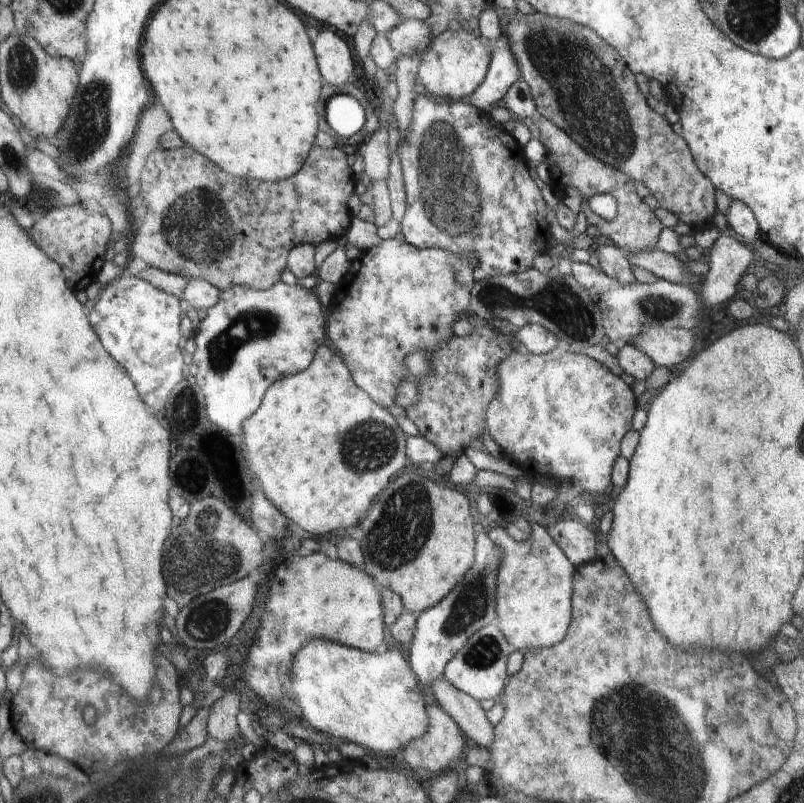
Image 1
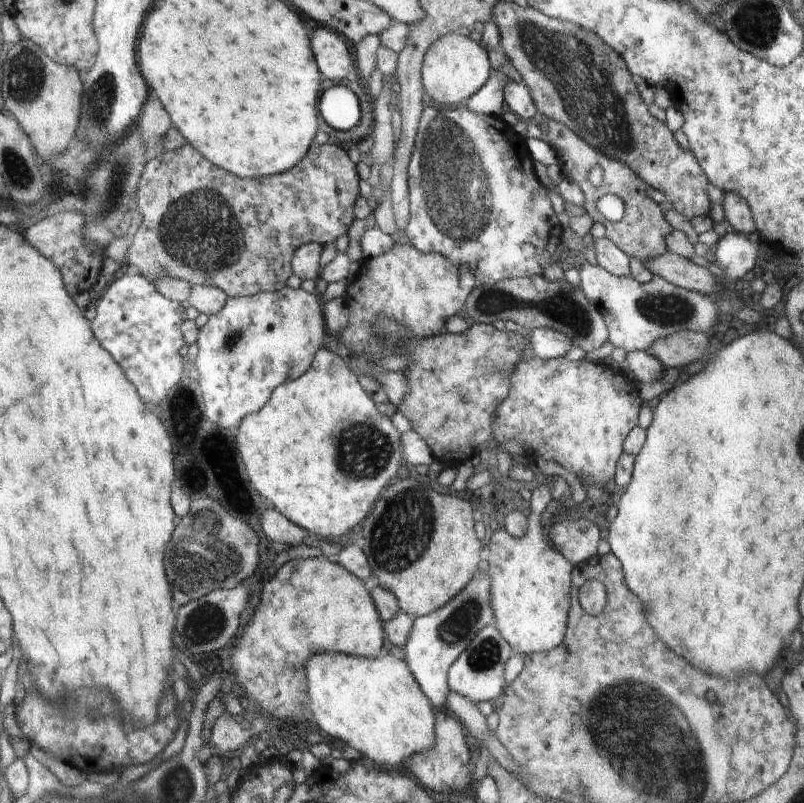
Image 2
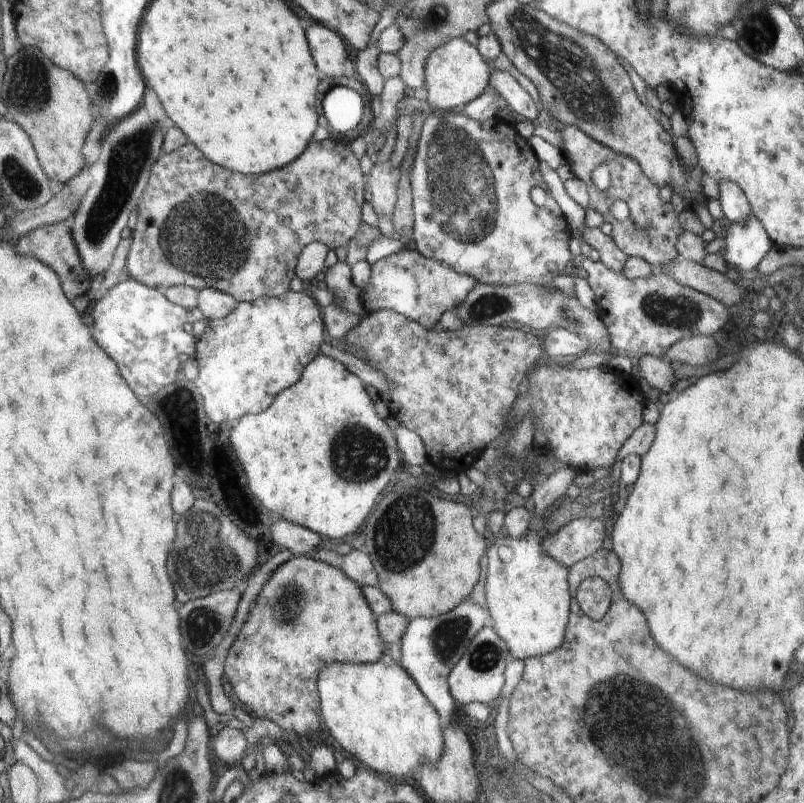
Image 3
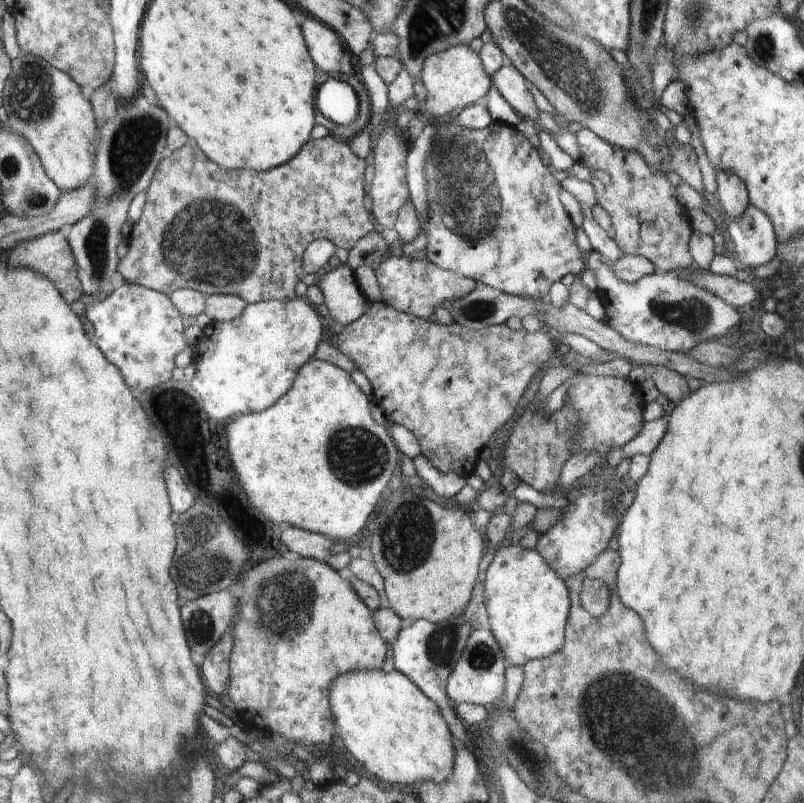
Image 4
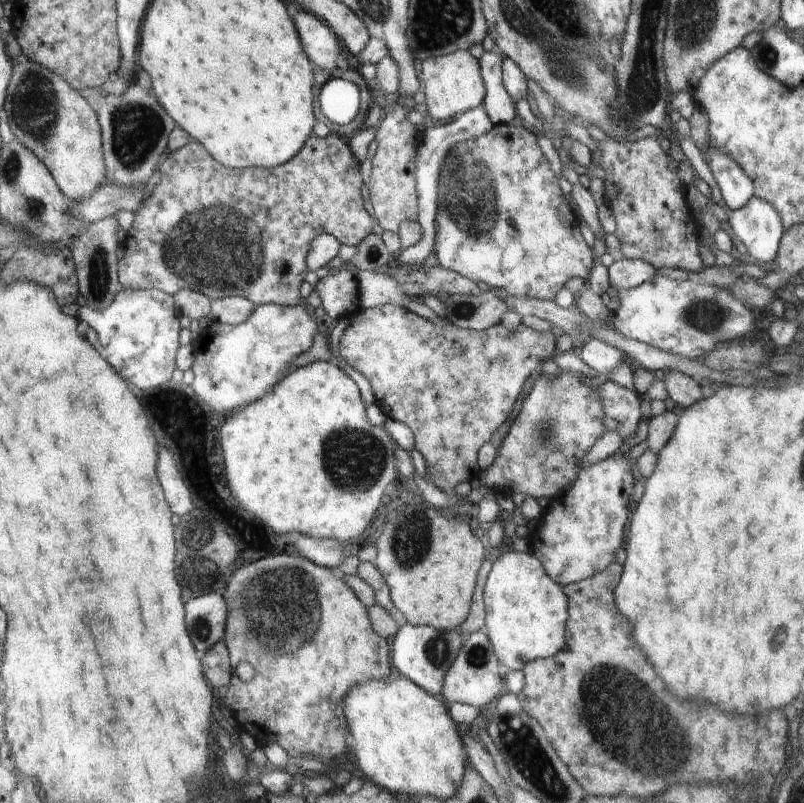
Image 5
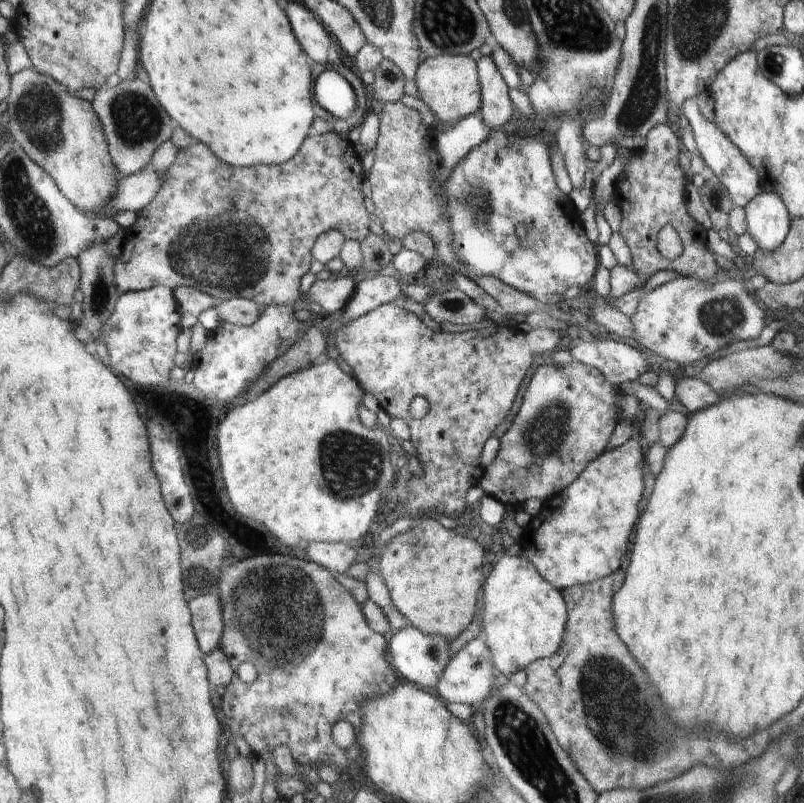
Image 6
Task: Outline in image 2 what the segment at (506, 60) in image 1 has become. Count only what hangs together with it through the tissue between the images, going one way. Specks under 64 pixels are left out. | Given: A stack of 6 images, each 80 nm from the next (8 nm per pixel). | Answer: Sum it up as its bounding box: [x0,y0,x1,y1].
[466,70,512,116]

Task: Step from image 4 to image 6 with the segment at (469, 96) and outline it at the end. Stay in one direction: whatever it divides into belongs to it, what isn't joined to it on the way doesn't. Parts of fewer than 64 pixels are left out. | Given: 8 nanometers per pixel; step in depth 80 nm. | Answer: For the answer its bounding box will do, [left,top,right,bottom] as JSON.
[416,55,481,122]

